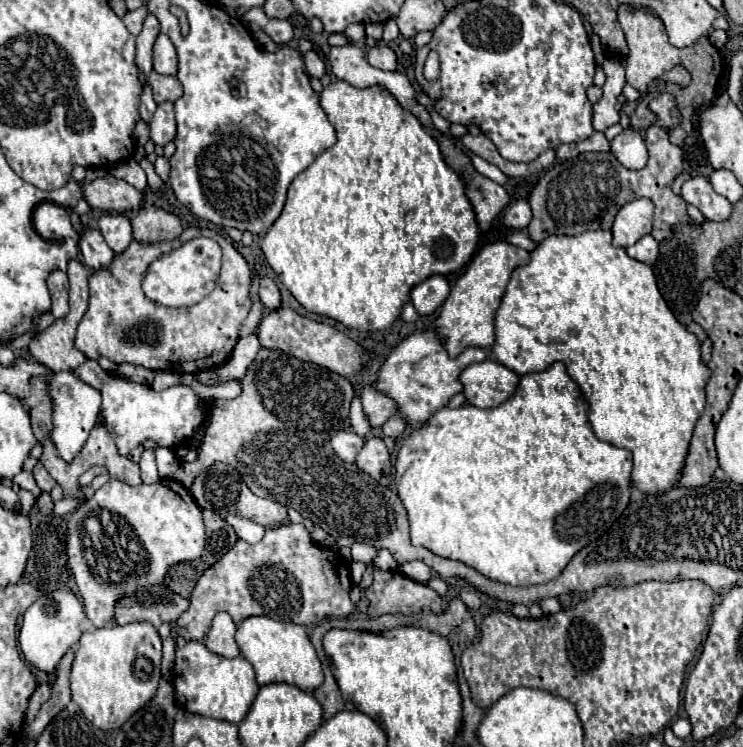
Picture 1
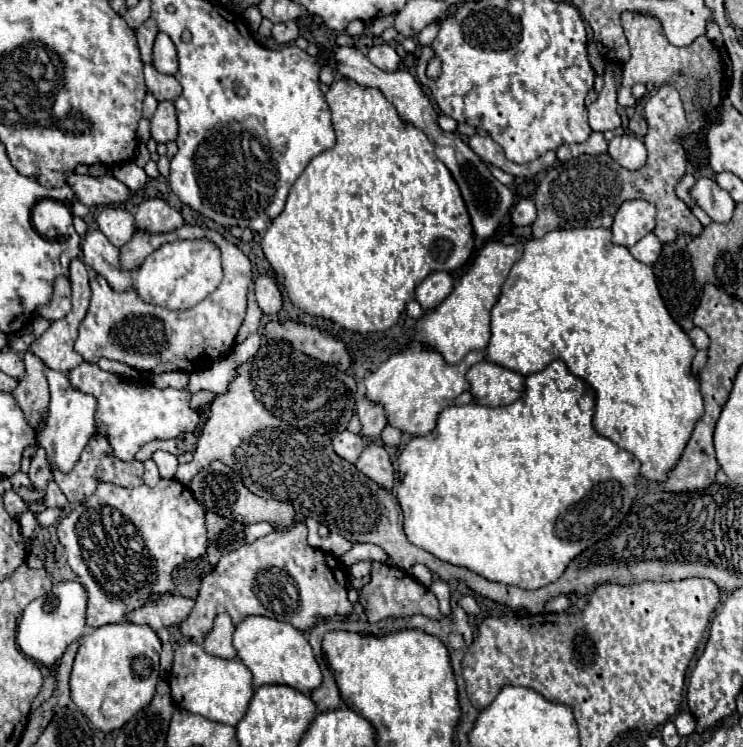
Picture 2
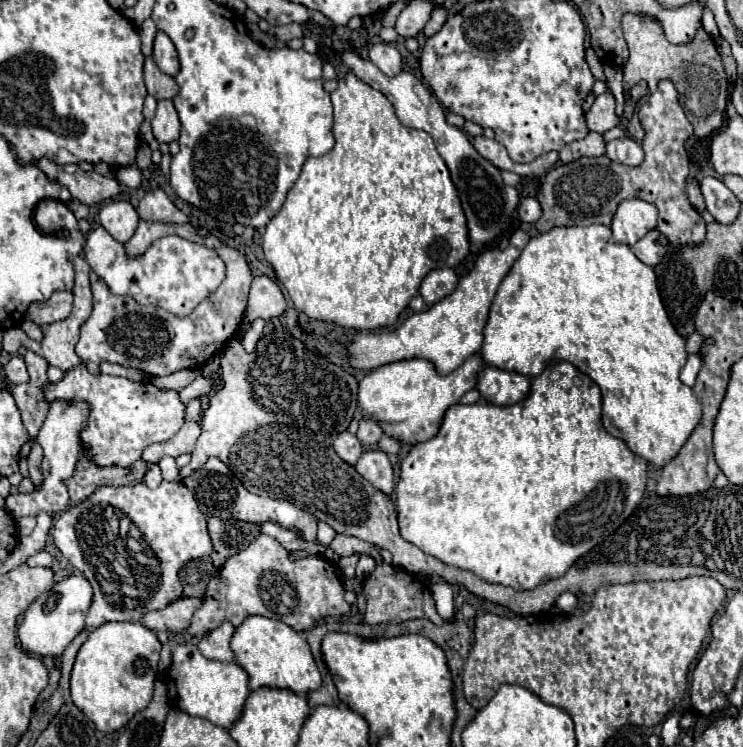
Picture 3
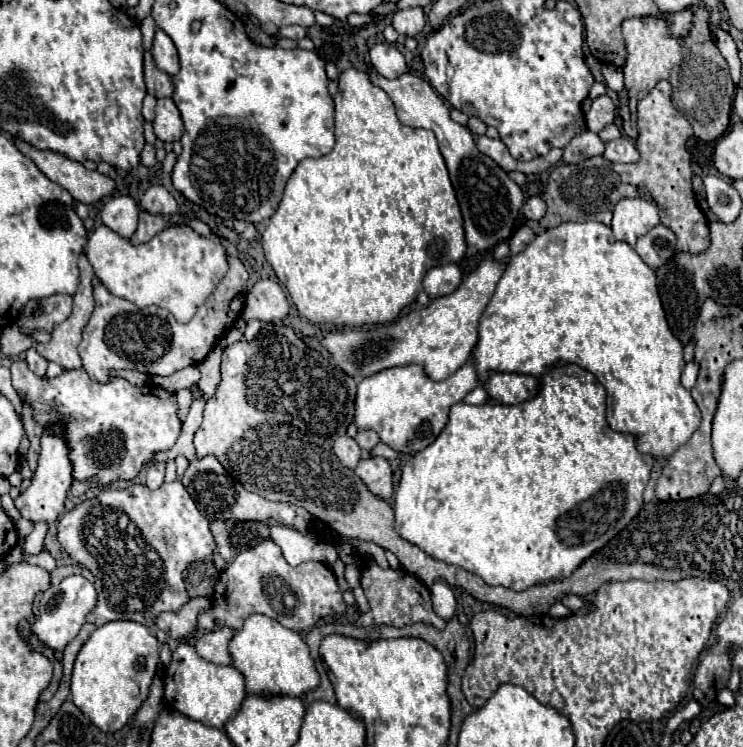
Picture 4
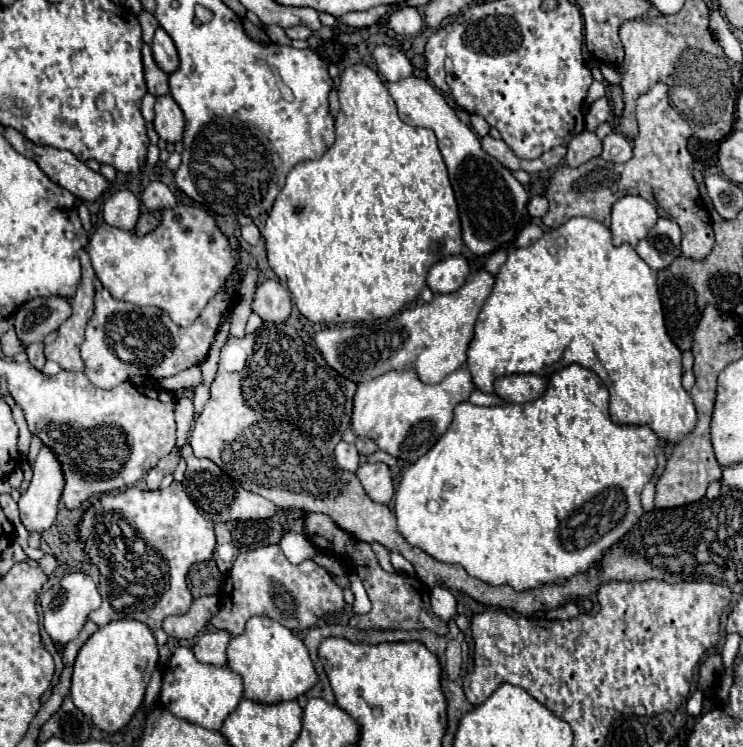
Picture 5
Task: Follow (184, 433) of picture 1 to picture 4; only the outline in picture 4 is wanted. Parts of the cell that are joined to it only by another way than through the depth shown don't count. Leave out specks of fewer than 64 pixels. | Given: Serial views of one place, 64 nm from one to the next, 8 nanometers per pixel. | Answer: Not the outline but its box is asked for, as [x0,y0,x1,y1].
[10,358,182,486]

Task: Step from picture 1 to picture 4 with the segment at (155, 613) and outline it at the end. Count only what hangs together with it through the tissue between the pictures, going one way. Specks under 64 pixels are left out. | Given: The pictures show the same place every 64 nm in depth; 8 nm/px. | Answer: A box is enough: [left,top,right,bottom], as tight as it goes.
[154,598,210,638]

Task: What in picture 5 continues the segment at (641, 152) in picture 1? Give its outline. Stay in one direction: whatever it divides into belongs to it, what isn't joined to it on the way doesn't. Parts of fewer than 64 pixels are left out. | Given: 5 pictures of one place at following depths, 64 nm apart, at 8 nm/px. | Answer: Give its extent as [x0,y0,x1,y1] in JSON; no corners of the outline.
[602,134,634,162]

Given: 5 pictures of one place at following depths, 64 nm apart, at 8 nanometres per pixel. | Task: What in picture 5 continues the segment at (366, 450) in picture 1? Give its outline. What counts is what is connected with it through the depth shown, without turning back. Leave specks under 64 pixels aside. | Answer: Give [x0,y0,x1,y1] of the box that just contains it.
[356,462,394,504]

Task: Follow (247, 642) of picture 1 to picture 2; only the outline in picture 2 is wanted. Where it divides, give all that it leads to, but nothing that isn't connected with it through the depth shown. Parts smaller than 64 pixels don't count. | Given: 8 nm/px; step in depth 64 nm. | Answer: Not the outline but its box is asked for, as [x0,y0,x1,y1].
[234,616,322,694]

